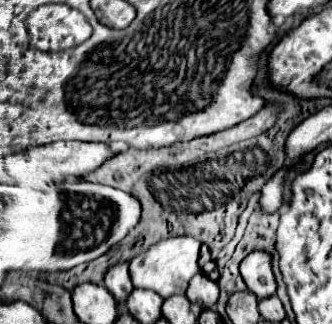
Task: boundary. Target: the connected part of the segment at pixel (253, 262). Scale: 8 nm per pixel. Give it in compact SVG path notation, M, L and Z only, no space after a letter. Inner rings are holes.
M252 251L242 263L240 263L240 275L244 277L248 289L258 297L270 297L276 293L276 279L272 273L270 255L266 251Z

